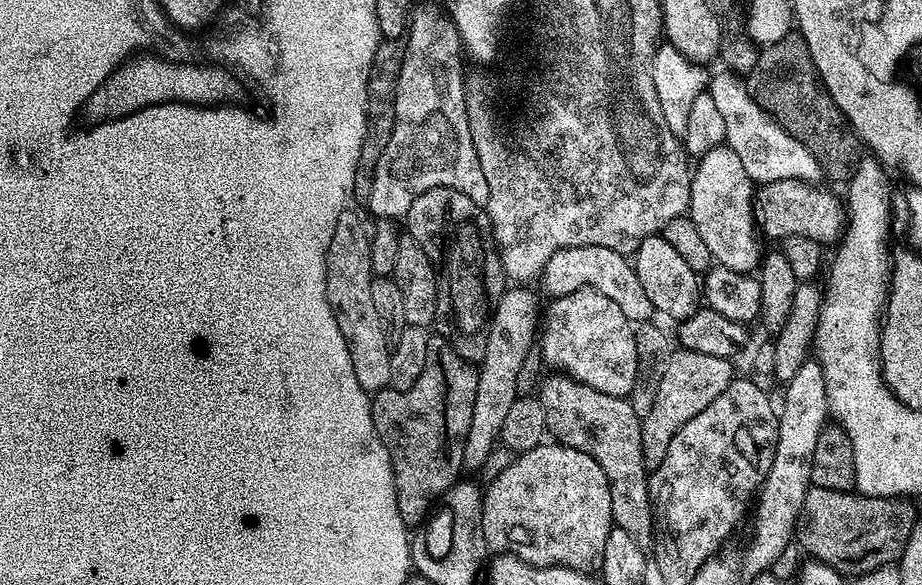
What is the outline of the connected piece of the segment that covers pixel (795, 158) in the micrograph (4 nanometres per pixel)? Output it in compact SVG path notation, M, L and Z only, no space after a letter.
M720 70L711 77L706 89L718 105L718 111L726 122L727 147L738 154L742 166L746 166L746 174L754 182L761 185L774 183L780 179L798 179L816 182L821 179L820 164L815 160L810 150L791 137L790 134L776 123L774 116L769 116L754 102L748 93L748 85L737 73Z

